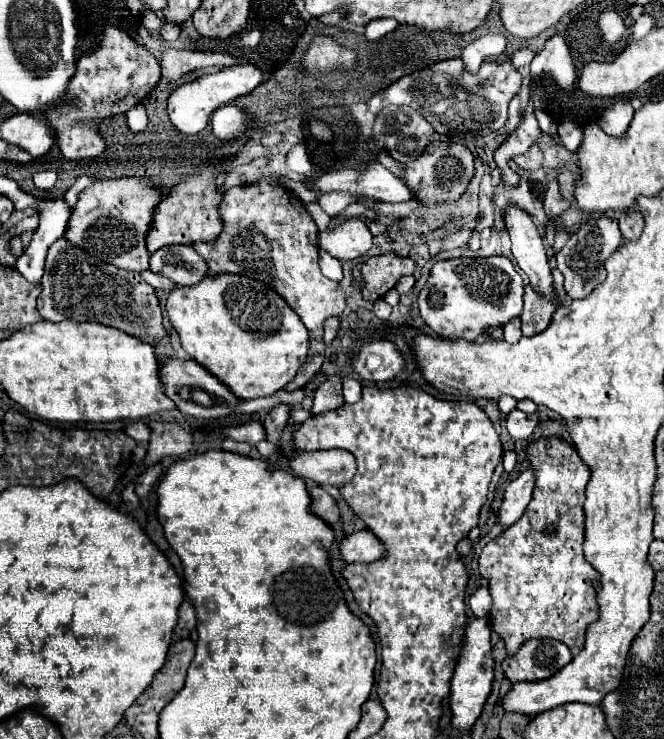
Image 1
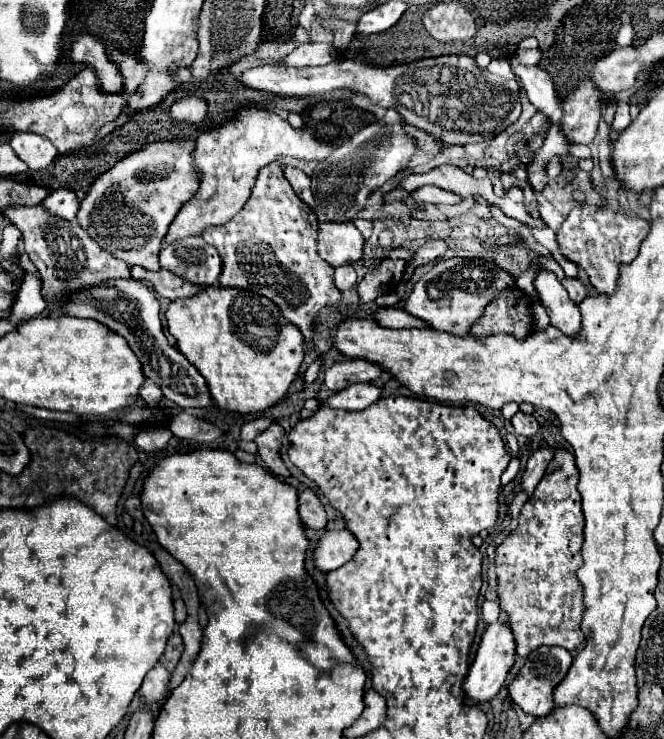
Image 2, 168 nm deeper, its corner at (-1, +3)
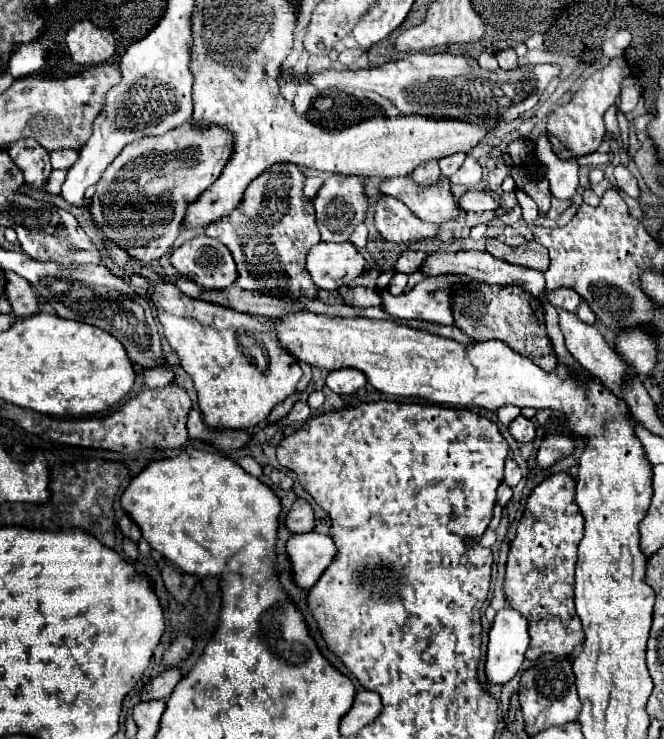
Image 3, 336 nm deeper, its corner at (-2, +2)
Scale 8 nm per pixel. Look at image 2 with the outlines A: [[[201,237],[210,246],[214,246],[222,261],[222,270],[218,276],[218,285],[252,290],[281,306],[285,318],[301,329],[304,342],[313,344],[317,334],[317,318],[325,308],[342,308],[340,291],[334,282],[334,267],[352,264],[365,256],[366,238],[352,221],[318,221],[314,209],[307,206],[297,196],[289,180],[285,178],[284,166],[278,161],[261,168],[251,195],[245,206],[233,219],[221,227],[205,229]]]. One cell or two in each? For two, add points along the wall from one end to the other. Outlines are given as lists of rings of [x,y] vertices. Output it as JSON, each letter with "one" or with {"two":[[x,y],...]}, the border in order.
{"A":{"two":[[318,221],[317,251],[322,259],[334,266]]}}

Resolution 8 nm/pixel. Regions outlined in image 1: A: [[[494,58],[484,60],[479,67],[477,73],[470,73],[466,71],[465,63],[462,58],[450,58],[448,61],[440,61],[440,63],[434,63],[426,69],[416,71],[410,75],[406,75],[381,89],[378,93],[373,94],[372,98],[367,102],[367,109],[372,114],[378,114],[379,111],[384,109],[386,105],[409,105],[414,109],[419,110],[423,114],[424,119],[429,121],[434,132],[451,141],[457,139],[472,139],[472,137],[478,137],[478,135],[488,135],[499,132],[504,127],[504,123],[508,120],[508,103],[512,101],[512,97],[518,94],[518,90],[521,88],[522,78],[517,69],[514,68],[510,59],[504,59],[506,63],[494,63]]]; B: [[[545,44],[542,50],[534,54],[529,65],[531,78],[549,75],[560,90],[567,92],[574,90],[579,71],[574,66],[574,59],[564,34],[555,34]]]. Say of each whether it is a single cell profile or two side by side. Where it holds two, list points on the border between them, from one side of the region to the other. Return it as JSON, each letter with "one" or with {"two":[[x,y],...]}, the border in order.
{"A":"one","B":"one"}

